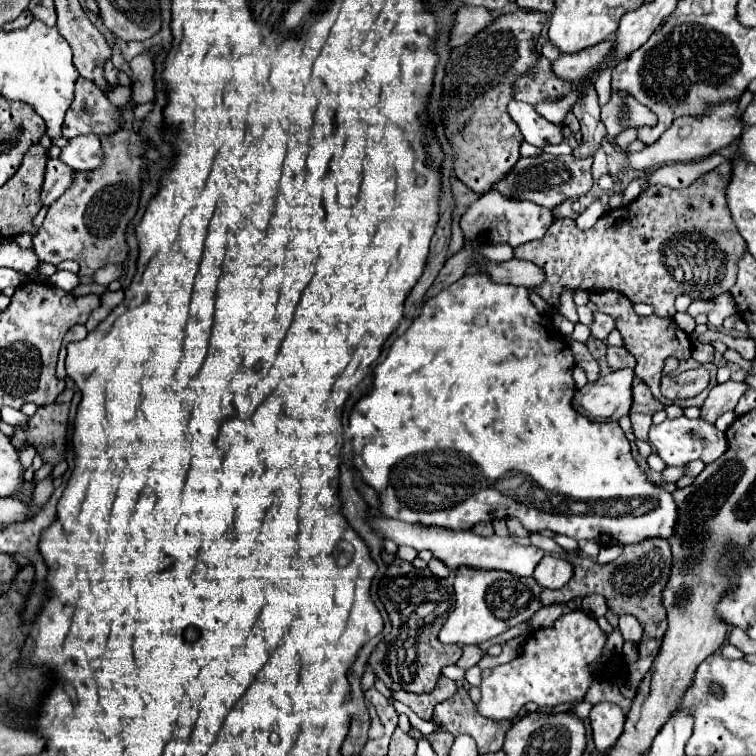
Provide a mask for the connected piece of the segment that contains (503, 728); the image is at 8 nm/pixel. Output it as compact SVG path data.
M458 687L458 693L436 705L434 721L454 735L472 735L478 743L480 753L496 753L504 745L506 731L510 729L510 721L492 721L482 717L472 699L468 697L468 691L464 687Z

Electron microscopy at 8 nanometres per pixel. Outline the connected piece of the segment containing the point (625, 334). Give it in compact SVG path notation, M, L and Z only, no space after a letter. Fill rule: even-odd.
M598 291L598 293L592 293L592 295L590 295L590 301L598 307L598 311L614 317L616 329L618 329L620 335L622 335L624 347L636 357L636 375L650 387L652 395L654 395L660 403L664 403L664 405L676 403L676 405L680 405L682 409L692 407L692 405L700 407L700 403L704 403L708 391L712 389L712 385L716 385L716 365L712 365L712 363L702 365L702 367L706 367L706 369L710 371L710 385L708 385L706 391L702 391L702 395L696 395L696 397L686 399L686 401L680 401L680 399L670 401L670 399L662 397L662 393L660 393L660 379L664 377L662 369L664 369L664 363L666 363L668 357L676 357L676 359L678 359L678 369L676 369L672 375L678 375L678 373L682 373L682 371L700 367L700 363L696 363L696 361L692 359L692 353L690 353L692 341L690 341L688 333L684 333L684 331L676 325L676 321L674 321L672 317L656 317L655 314L640 317L640 315L634 311L632 302L628 297L626 297L626 295L620 295L618 291Z

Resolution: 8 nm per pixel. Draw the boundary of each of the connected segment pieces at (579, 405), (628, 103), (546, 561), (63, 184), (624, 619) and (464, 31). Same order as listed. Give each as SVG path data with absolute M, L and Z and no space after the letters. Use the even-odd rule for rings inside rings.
M620 369L620 371L612 371L606 377L596 379L594 383L586 383L582 389L578 389L574 393L572 405L580 414L594 422L618 421L622 415L628 415L630 405L632 405L632 377L634 371L632 369Z
M616 91L612 93L612 99L602 107L600 119L606 125L610 143L614 143L614 137L628 127L656 125L656 115L652 115L652 111L648 111L646 107L640 107L636 99L620 99Z
M544 555L532 575L544 589L560 589L572 579L572 565L566 559Z
M50 159L46 167L46 179L42 187L42 203L52 205L74 181L76 171L60 159Z
M622 615L620 617L620 631L622 631L624 641L634 643L636 647L642 645L642 625L636 621L636 617Z
M460 7L454 11L454 27L450 31L450 39L448 39L448 47L458 47L464 45L464 41L468 41L472 35L476 35L476 31L484 29L488 23L492 23L492 15L488 9L484 7Z

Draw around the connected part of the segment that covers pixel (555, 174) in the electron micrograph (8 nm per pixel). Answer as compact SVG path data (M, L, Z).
M540 153L536 157L520 157L518 163L512 167L510 173L506 173L498 183L494 183L494 191L500 191L508 199L518 201L532 201L542 207L556 207L564 199L574 199L590 191L592 187L592 157L588 159L576 159L572 155L546 155Z

